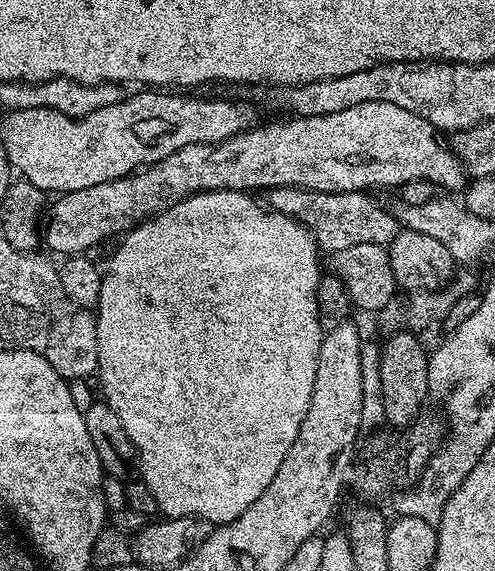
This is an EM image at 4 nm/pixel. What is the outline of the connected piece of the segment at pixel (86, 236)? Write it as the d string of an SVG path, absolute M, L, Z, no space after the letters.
M371 100L367 104L355 104L351 108L343 108L343 112L331 112L323 116L300 116L286 117L286 122L269 122L266 126L262 124L254 125L248 130L244 130L242 134L231 136L222 142L214 142L213 144L187 144L187 148L179 148L179 152L171 152L171 156L167 156L163 160L159 160L153 166L146 166L138 169L132 174L128 174L125 178L116 178L110 182L103 184L95 184L95 188L79 188L79 192L71 192L70 194L60 195L56 199L57 202L48 207L47 213L43 218L43 246L46 251L54 250L60 256L85 256L90 253L89 249L92 246L97 246L100 242L105 242L108 238L116 239L118 236L124 235L126 232L133 229L138 222L143 222L147 218L153 218L157 214L167 212L167 208L175 208L175 204L179 204L179 200L183 200L192 194L199 192L211 192L212 190L244 190L246 192L262 192L279 186L298 186L299 188L307 188L315 192L362 192L372 191L372 186L393 186L400 188L403 184L407 184L411 180L427 180L435 188L443 189L445 192L457 192L466 185L467 170L460 158L448 145L445 146L440 142L439 131L427 120L423 120L423 116L415 116L415 112L407 112L407 108L399 108L396 104L383 104L379 100Z

